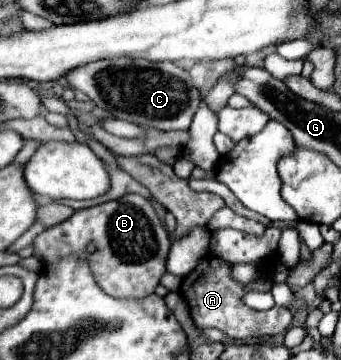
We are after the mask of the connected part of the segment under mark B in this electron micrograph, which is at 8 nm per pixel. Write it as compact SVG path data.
M127 193L117 201L107 201L89 209L75 211L61 225L49 227L33 241L35 257L47 263L57 261L57 253L85 253L85 247L95 243L95 253L89 255L89 265L95 273L99 287L115 299L145 299L159 285L165 273L169 255L169 235L155 215L149 199Z

